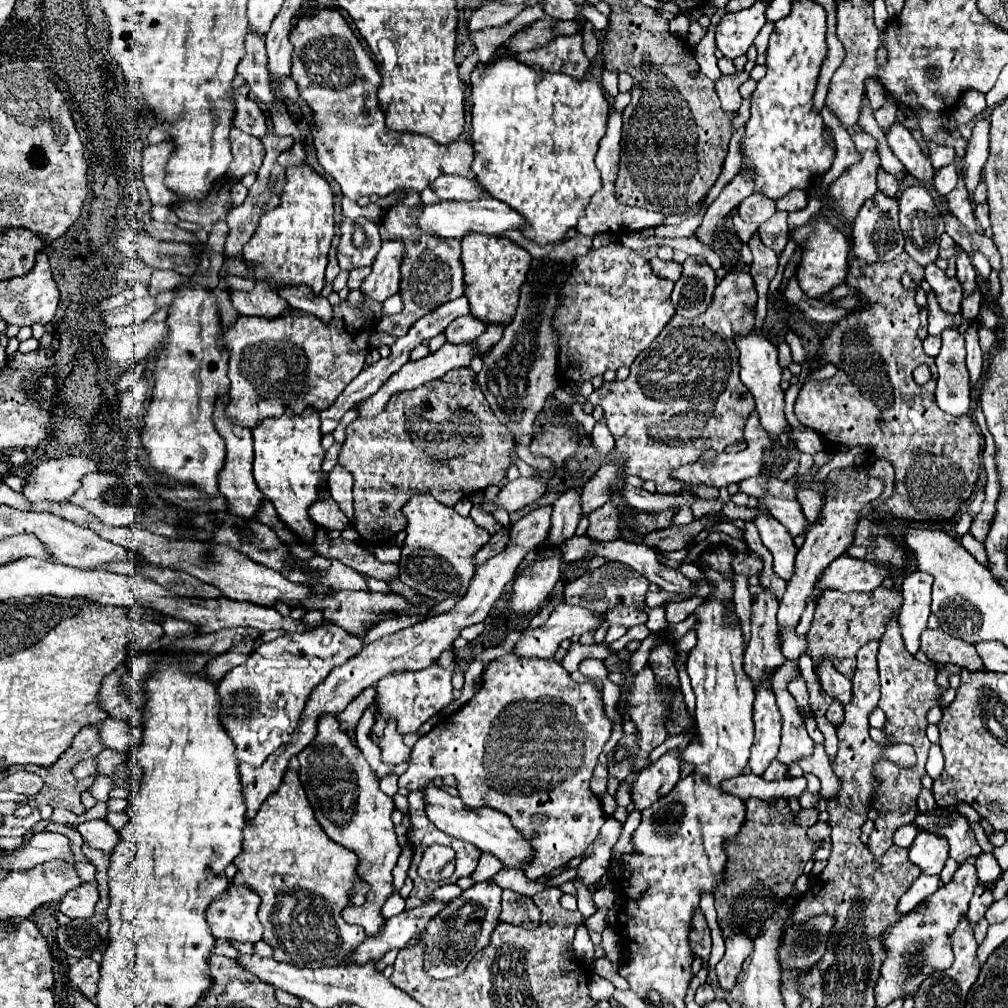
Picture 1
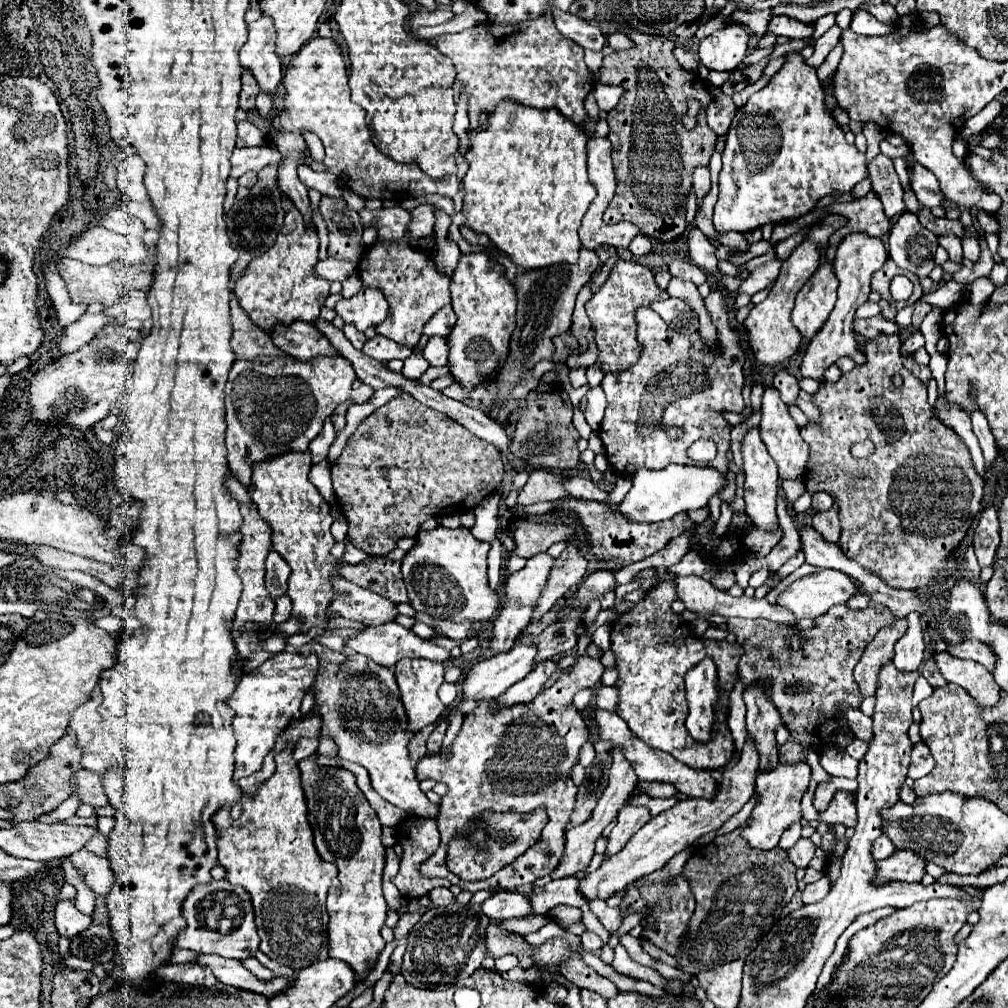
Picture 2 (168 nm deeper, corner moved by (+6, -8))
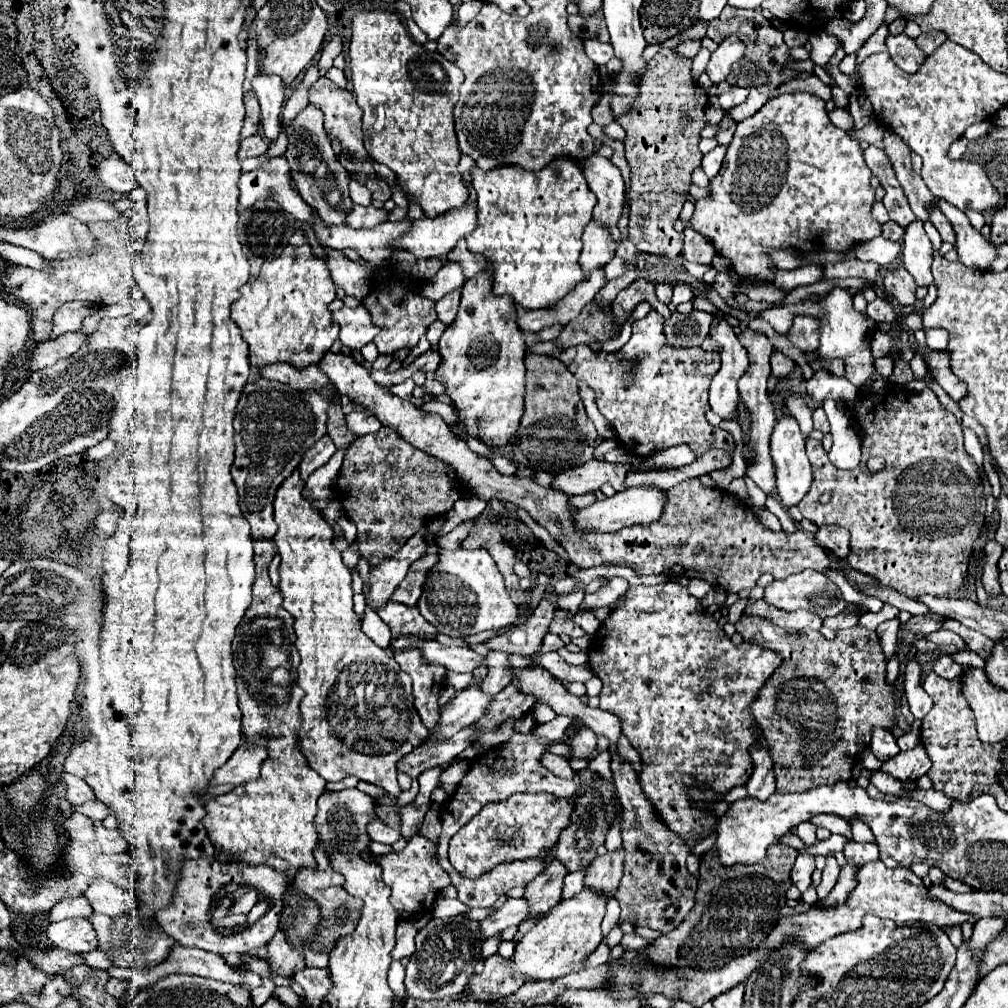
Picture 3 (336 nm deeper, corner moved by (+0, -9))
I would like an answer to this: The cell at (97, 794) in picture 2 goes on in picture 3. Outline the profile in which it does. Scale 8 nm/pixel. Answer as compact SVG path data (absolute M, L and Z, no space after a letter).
M62 773L62 781L66 783L66 799L72 805L80 805L80 803L86 803L86 801L94 799L94 793L84 779L80 779L76 775L70 775L70 773Z

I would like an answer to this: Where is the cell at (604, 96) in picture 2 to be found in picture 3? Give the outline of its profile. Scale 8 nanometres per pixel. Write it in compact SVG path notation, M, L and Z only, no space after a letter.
M602 95L602 99L594 105L594 109L592 109L592 119L594 119L594 123L598 123L598 125L608 125L608 123L612 123L612 115L610 115L610 105L608 105L608 101L610 101L610 95Z

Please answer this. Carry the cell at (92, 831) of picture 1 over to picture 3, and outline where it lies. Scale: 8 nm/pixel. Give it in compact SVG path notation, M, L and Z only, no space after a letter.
M94 879L86 889L84 897L90 901L94 913L102 913L112 919L122 915L134 915L138 909L138 901L134 895L124 889L118 889L104 879Z

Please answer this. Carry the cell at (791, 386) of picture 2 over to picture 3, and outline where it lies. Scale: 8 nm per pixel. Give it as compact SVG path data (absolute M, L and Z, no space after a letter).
M790 395L786 401L786 409L798 421L802 435L808 437L814 427L812 427L812 411L806 407L804 397L802 395Z

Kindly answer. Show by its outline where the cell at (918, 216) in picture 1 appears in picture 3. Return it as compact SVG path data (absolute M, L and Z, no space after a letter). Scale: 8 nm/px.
M920 219L912 221L906 227L904 239L902 239L902 261L908 273L914 277L918 287L932 285L932 243L924 231L924 223Z

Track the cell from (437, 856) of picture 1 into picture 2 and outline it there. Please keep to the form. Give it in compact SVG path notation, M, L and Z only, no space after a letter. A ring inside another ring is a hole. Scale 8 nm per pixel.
M582 656L575 665L578 666L574 666L570 674L562 674L554 686L542 690L532 702L502 708L492 708L492 702L496 700L478 702L478 706L464 716L462 728L448 746L446 758L442 758L442 748L440 752L418 760L418 780L432 778L448 784L448 794L440 802L442 816L438 820L442 842L440 848L420 866L422 874L428 878L448 878L452 884L460 882L462 890L476 892L480 888L516 888L522 884L532 884L558 868L566 846L566 826L570 824L578 796L578 786L572 782L570 770L578 764L578 754L588 742L590 734L580 712L572 706L572 698L582 688L596 687L604 672L602 662L590 656ZM542 806L550 818L544 828L546 832L542 832L538 842L514 862L478 882L462 882L456 878L456 874L450 874L446 866L446 848L450 838L460 834L462 828L482 824L480 820L484 812L532 814Z

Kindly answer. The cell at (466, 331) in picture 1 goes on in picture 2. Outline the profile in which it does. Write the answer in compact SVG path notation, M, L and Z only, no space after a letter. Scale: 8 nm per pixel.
M430 338L424 348L424 358L430 362L430 366L444 366L448 362L446 338Z

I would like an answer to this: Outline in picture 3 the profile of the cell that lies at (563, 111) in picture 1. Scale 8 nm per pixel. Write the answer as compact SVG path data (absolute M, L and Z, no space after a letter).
M558 157L538 173L520 171L518 167L500 167L496 171L482 171L474 167L472 187L478 195L478 227L466 237L466 243L472 253L482 253L492 263L492 295L508 293L514 305L520 305L526 311L552 309L580 281L586 279L578 265L582 251L580 239L586 223L592 219L596 197L590 193L578 163L568 157Z

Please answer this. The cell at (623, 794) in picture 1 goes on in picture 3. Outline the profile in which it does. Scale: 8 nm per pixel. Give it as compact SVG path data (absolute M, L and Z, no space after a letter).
M552 861L544 873L540 873L532 883L524 887L524 899L528 899L528 919L544 917L556 903L560 903L564 877L568 875L566 867L558 861Z

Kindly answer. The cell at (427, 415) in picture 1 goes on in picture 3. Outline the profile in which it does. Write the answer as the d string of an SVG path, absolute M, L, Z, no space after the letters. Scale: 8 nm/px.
M382 427L374 435L362 435L348 449L338 475L338 499L342 501L346 515L358 527L358 547L370 565L392 557L408 541L408 537L420 531L434 515L444 515L460 499L460 491L456 489L458 477L448 465L398 439L400 437L390 427Z

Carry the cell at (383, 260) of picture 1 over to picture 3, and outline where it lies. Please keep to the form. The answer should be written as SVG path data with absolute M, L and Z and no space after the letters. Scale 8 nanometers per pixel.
M342 307L340 311L332 313L332 321L340 327L338 339L342 347L348 347L352 351L360 351L376 337L376 333L380 333L380 327L372 325L366 307L356 307L356 309Z

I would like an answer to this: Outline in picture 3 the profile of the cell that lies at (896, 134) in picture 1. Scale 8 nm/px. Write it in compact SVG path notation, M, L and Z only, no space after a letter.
M944 199L936 201L940 211L946 215L946 219L952 223L956 233L956 253L958 261L964 263L970 269L988 269L992 261L998 257L994 245L986 241L968 221L968 217L956 209L954 205L946 203Z

